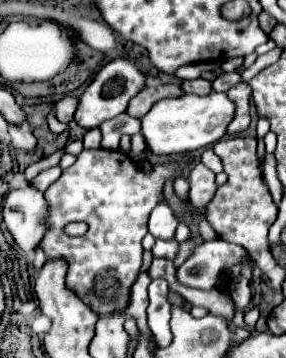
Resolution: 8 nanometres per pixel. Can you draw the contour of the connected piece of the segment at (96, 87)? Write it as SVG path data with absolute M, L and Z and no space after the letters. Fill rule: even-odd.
M127 59L109 61L105 67L101 67L101 71L95 75L95 79L87 85L87 89L79 97L79 107L75 111L77 125L83 129L93 129L93 127L99 127L103 121L123 113L127 109L129 99L139 93L143 83L145 83L145 77L139 73L139 69L131 61Z

